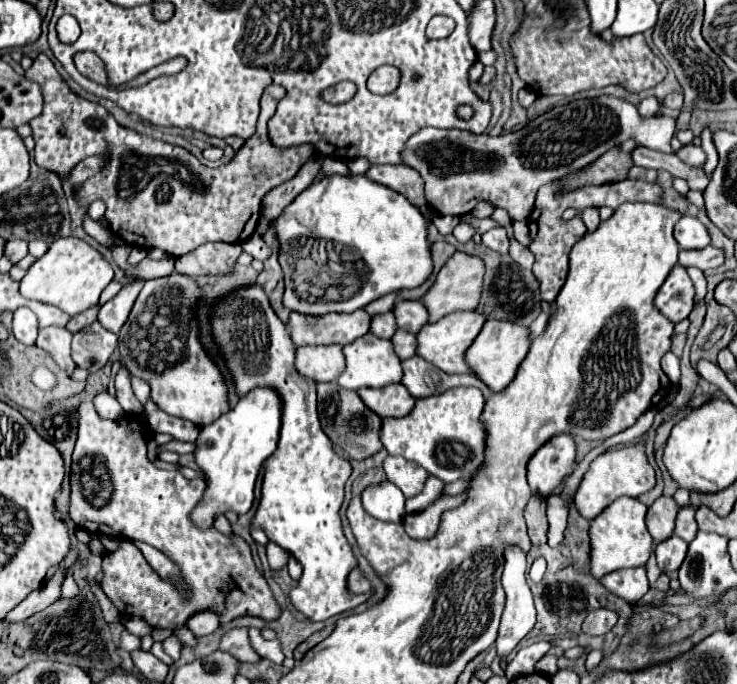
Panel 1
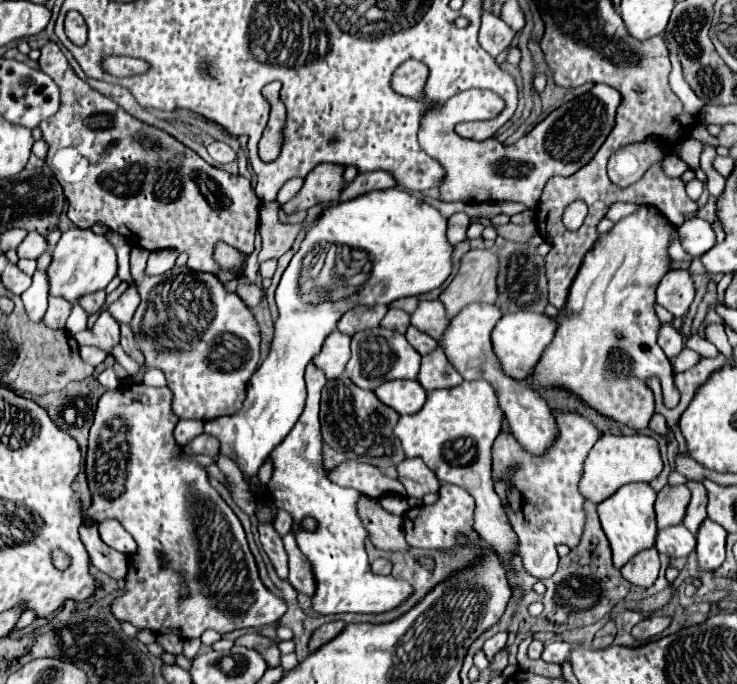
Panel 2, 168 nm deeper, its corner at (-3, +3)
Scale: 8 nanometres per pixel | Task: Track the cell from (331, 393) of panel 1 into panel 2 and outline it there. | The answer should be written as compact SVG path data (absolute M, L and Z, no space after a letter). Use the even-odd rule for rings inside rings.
M346 376L328 380L322 390L322 406L320 406L322 440L330 448L342 452L348 460L362 460L378 468L398 466L402 460L406 460L400 440L392 434L392 428L398 422L398 418L400 418L398 412L394 412L390 406L384 406L374 396L374 392L360 390L356 384L350 384Z

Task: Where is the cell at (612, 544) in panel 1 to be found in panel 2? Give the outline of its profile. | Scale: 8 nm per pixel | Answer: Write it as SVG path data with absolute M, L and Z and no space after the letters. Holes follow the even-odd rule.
M634 482L622 486L618 492L614 492L610 498L598 504L598 516L602 522L602 528L608 536L608 542L612 546L612 556L614 556L614 566L622 568L632 556L638 552L654 546L656 540L656 514L654 514L654 500L656 492L652 490L650 484Z

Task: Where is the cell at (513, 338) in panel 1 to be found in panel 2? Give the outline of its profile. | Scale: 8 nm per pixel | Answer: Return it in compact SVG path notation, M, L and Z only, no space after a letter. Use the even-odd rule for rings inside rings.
M536 312L506 314L492 332L494 352L502 362L502 370L516 380L526 380L530 376L532 368L538 364L546 346L552 342L556 328L558 328L558 322L546 314L536 314Z

